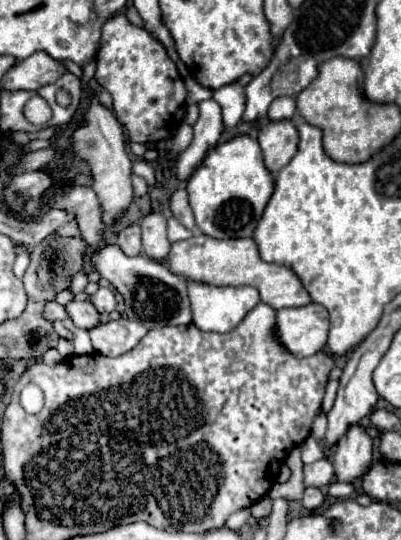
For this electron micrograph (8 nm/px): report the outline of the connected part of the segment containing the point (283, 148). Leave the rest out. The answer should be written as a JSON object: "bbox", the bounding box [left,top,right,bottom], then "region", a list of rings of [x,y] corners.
{"bbox":[259,119,297,175],"region":[[[291,119],[283,121],[271,121],[259,131],[259,145],[263,149],[265,167],[275,175],[279,169],[283,169],[293,153],[297,151],[297,129]]]}

